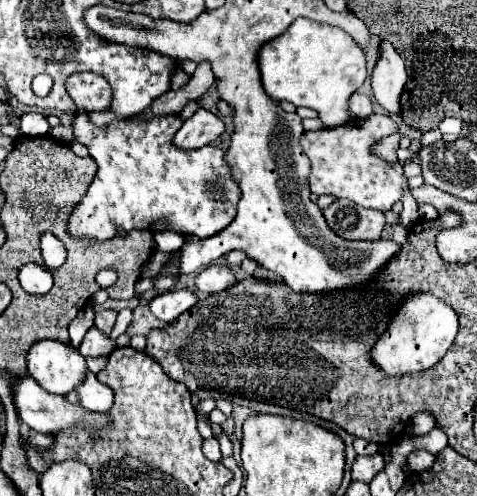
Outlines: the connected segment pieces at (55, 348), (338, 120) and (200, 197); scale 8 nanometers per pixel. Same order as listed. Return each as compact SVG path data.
M56 340L36 342L28 356L28 374L50 394L68 396L76 390L86 374L88 366L84 356L70 344Z
M306 18L294 20L286 32L262 44L258 64L260 80L272 100L312 108L330 120L330 128L350 120L348 98L366 80L366 58L354 38L342 28Z
M82 72L76 76L70 76L66 90L70 98L76 104L76 114L72 116L72 128L74 136L80 144L84 144L90 152L90 156L98 164L98 172L94 182L90 184L86 198L74 208L68 232L74 238L86 238L86 240L108 240L116 236L116 230L150 230L150 232L162 232L162 230L174 230L180 234L194 234L200 238L210 238L216 232L224 230L236 216L236 204L240 198L240 188L232 178L230 164L226 164L226 152L220 148L198 148L198 150L184 150L174 148L174 132L184 124L180 114L174 116L158 116L158 120L138 120L138 118L122 118L116 122L110 122L106 126L96 126L90 120L92 112L102 112L110 108L112 92L110 84L104 76L98 76L94 72Z

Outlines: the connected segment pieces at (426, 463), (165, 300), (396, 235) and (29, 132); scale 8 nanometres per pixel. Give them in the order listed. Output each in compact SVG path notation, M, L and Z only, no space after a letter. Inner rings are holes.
M416 448L416 450L412 450L410 456L408 456L408 466L410 466L410 470L420 472L420 470L430 468L430 466L434 464L434 460L436 460L436 456L434 456L432 452L422 450L422 448Z
M172 290L172 292L158 294L150 302L150 310L158 320L174 320L182 312L194 308L194 304L198 304L198 296L194 292L190 292L190 290Z
M386 226L384 232L382 232L382 238L390 238L398 244L406 244L408 240L408 230L402 228L402 226Z
M26 112L20 116L20 130L24 136L46 136L50 122L42 112Z

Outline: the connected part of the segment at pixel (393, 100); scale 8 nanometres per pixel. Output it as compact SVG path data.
M380 40L380 56L372 72L372 92L378 104L394 116L400 112L398 100L406 80L404 60L388 40Z

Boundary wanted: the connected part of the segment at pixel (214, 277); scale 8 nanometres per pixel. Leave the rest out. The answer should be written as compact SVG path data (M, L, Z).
M214 264L210 266L208 270L202 270L196 278L196 288L200 292L206 292L206 294L214 294L214 292L222 292L230 286L234 286L238 280L234 276L234 272L224 266L224 264Z

